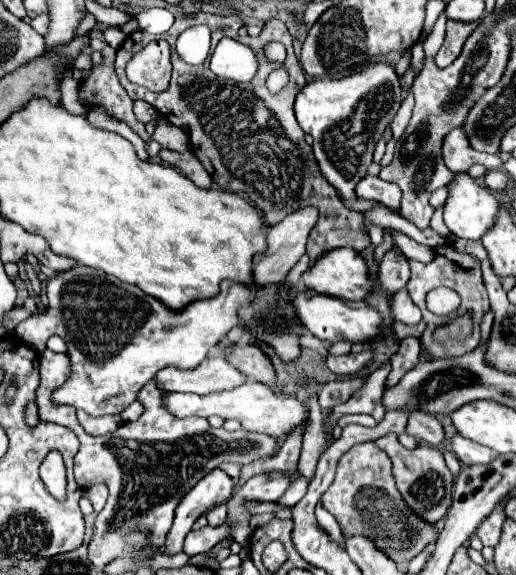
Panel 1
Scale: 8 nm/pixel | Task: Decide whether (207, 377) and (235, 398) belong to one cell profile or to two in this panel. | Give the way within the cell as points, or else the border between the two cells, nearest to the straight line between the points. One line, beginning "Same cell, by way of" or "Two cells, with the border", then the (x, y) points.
Two cells, with the border (163, 392), (173, 391), (199, 394), (224, 392), (225, 390), (230, 390), (236, 388), (237, 386), (243, 385), (244, 383), (247, 383), (249, 380)

